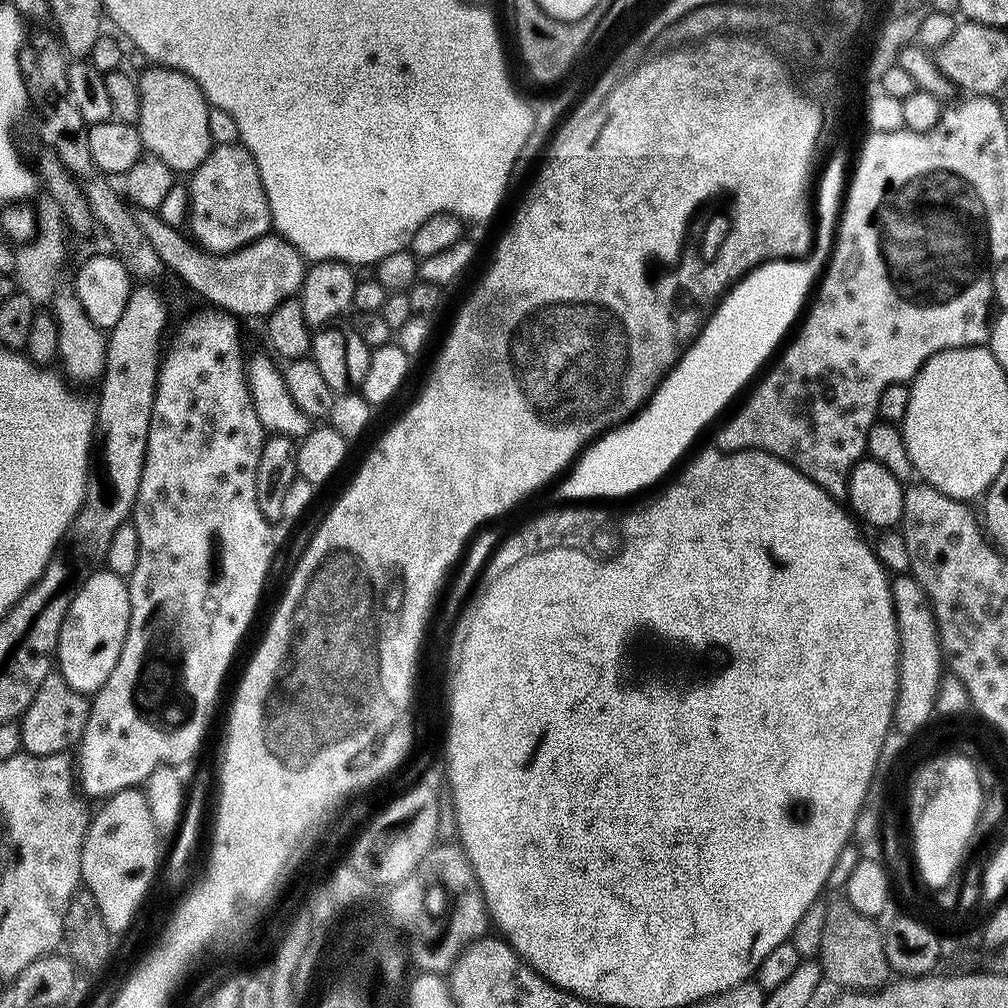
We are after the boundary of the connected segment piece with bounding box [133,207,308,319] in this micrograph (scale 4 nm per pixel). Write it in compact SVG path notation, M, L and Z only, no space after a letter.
M145 208L133 209L134 222L142 226L142 232L151 240L151 245L157 251L165 269L176 274L190 289L208 300L211 307L225 311L237 318L250 316L252 318L266 318L269 313L288 299L293 299L304 284L308 269L307 261L293 244L278 234L269 234L262 239L247 244L236 252L207 253L198 247L185 233L162 221L159 213L148 211Z

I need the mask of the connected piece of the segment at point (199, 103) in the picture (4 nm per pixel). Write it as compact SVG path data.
M148 66L144 73L139 73L138 83L140 85L140 137L145 149L151 155L158 157L166 166L170 166L173 174L191 174L196 171L202 162L213 150L213 142L210 134L210 118L208 100L202 94L199 86L179 68L169 68L167 66Z

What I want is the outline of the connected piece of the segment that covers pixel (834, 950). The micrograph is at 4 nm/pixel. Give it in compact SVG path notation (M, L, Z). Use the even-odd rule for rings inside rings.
M838 897L827 903L816 955L823 979L845 991L875 991L883 987L890 976L890 969L884 958L881 925L878 926L873 917L859 913L845 897Z

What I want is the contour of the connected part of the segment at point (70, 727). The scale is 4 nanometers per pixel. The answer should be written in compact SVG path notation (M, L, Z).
M54 670L42 682L38 694L32 699L24 715L19 717L20 743L23 751L34 756L49 756L71 749L71 744L73 747L84 731L89 707L89 697L74 690L74 686L70 686L70 682L66 682L66 678Z

